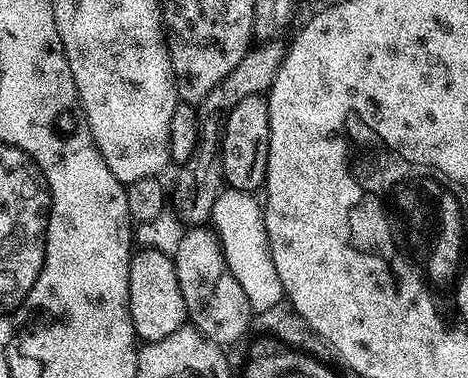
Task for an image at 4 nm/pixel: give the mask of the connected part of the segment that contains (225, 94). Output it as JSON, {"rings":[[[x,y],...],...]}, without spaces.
{"rings":[[[281,38],[270,39],[259,45],[251,46],[246,56],[208,93],[202,102],[197,104],[200,137],[196,145],[196,153],[187,163],[177,168],[178,184],[172,187],[172,203],[182,222],[186,225],[202,225],[207,222],[212,213],[212,205],[216,205],[216,197],[224,190],[222,177],[222,129],[228,121],[228,113],[244,101],[249,95],[266,95],[271,85],[276,81],[276,73],[286,56],[287,44]]]}

